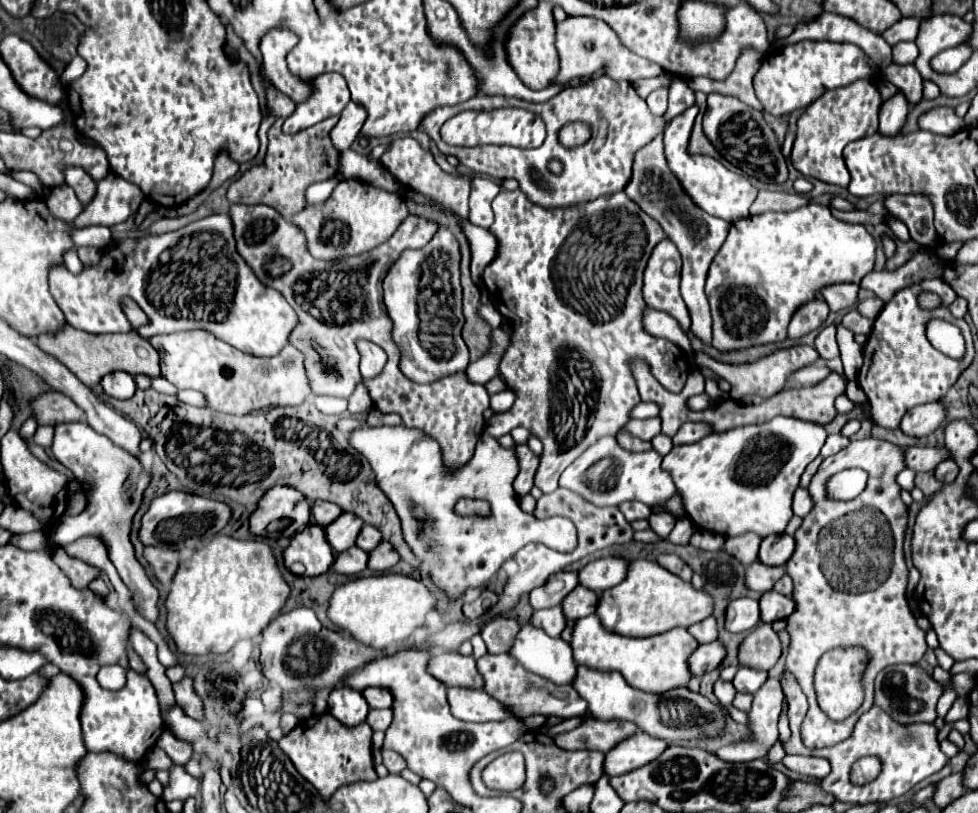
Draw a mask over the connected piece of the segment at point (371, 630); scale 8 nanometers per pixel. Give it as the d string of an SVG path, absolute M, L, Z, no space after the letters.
M381 573L339 585L329 599L327 617L359 643L373 649L391 649L407 641L411 633L425 623L425 615L431 607L435 607L435 599L421 581L397 573Z

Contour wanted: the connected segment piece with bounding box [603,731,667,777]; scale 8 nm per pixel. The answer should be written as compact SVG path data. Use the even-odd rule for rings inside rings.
M637 731L637 735L621 741L617 747L613 747L605 755L603 769L609 777L617 777L617 775L635 771L635 767L653 763L663 755L665 749L667 749L665 741L649 737L643 731Z

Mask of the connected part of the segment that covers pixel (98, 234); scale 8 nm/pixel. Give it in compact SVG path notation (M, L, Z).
M103 225L81 227L81 229L71 233L71 239L73 239L75 247L89 245L89 247L95 247L95 249L103 249L111 243L111 231L109 231L109 227L103 227Z

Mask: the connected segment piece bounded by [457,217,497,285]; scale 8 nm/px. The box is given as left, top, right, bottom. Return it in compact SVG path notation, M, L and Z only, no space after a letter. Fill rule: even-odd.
M457 217L457 221L471 249L471 279L479 285L483 279L483 269L487 267L487 263L491 263L491 259L495 259L495 251L497 251L495 237L489 233L489 229L477 227L469 219Z

